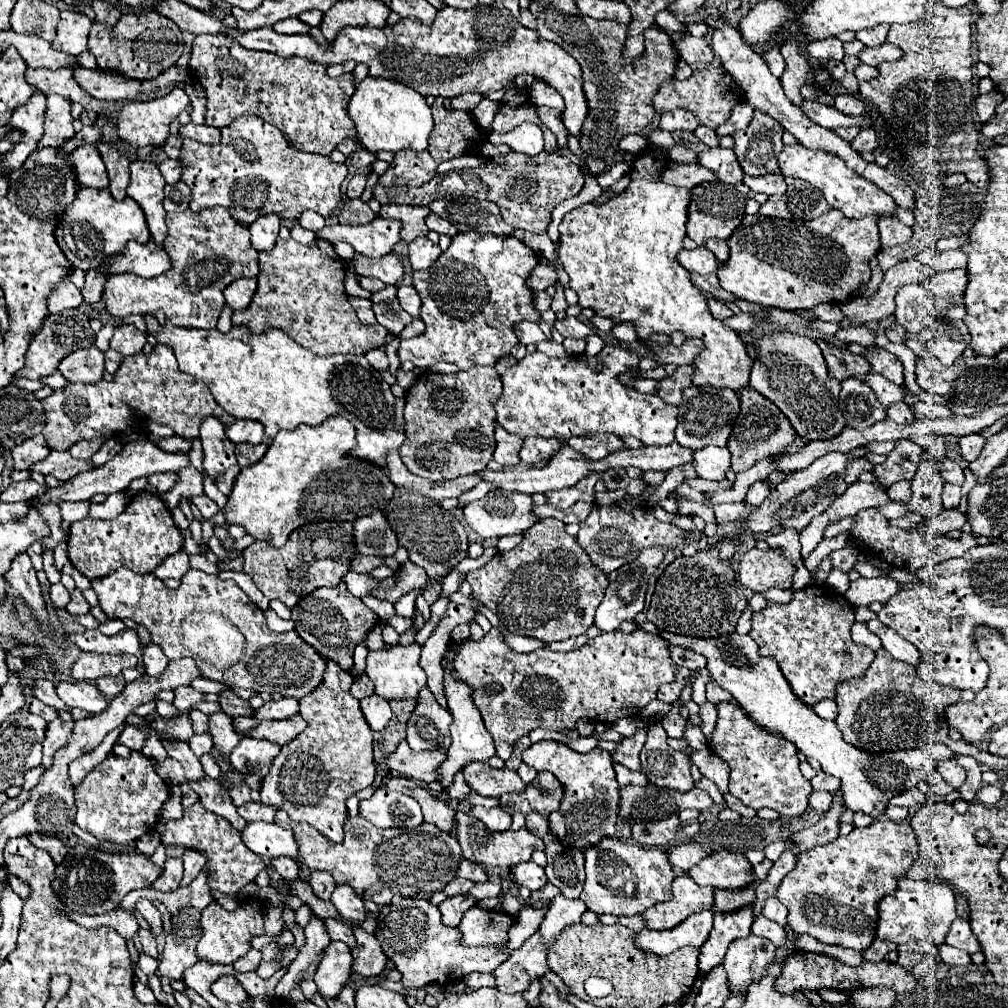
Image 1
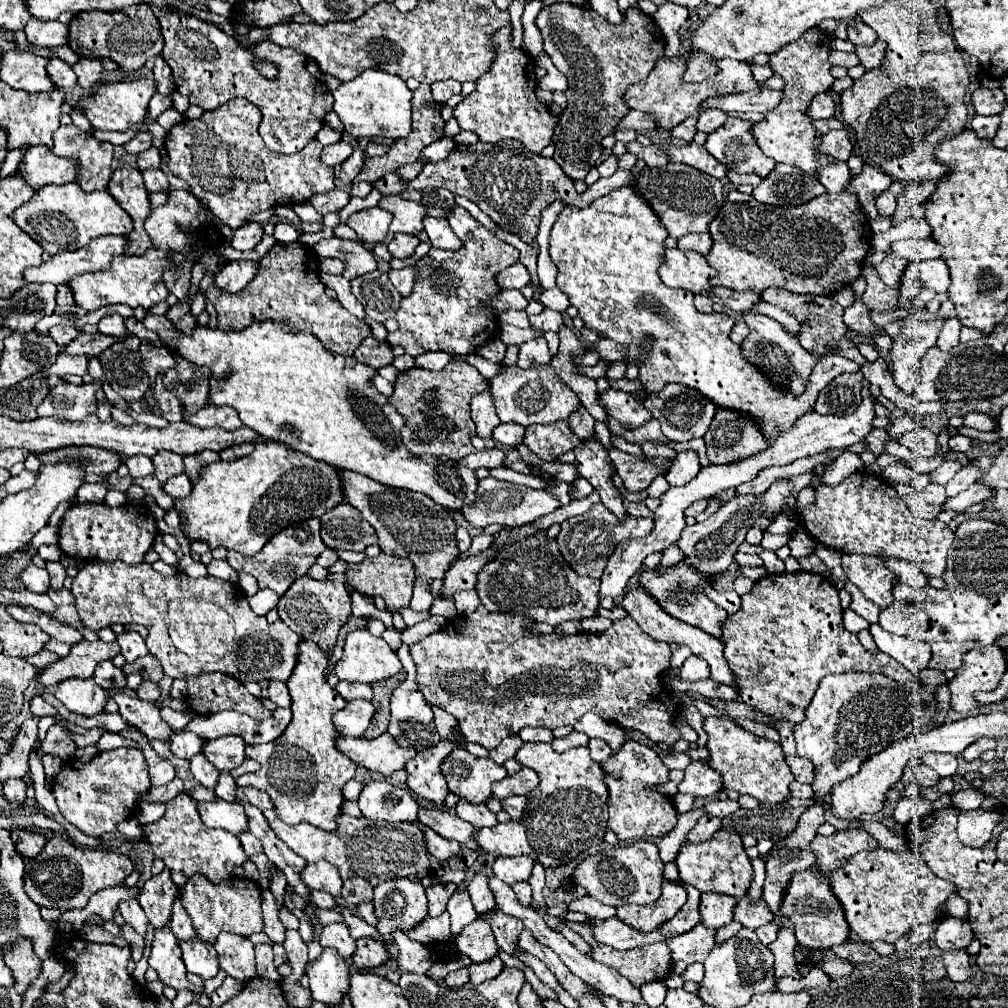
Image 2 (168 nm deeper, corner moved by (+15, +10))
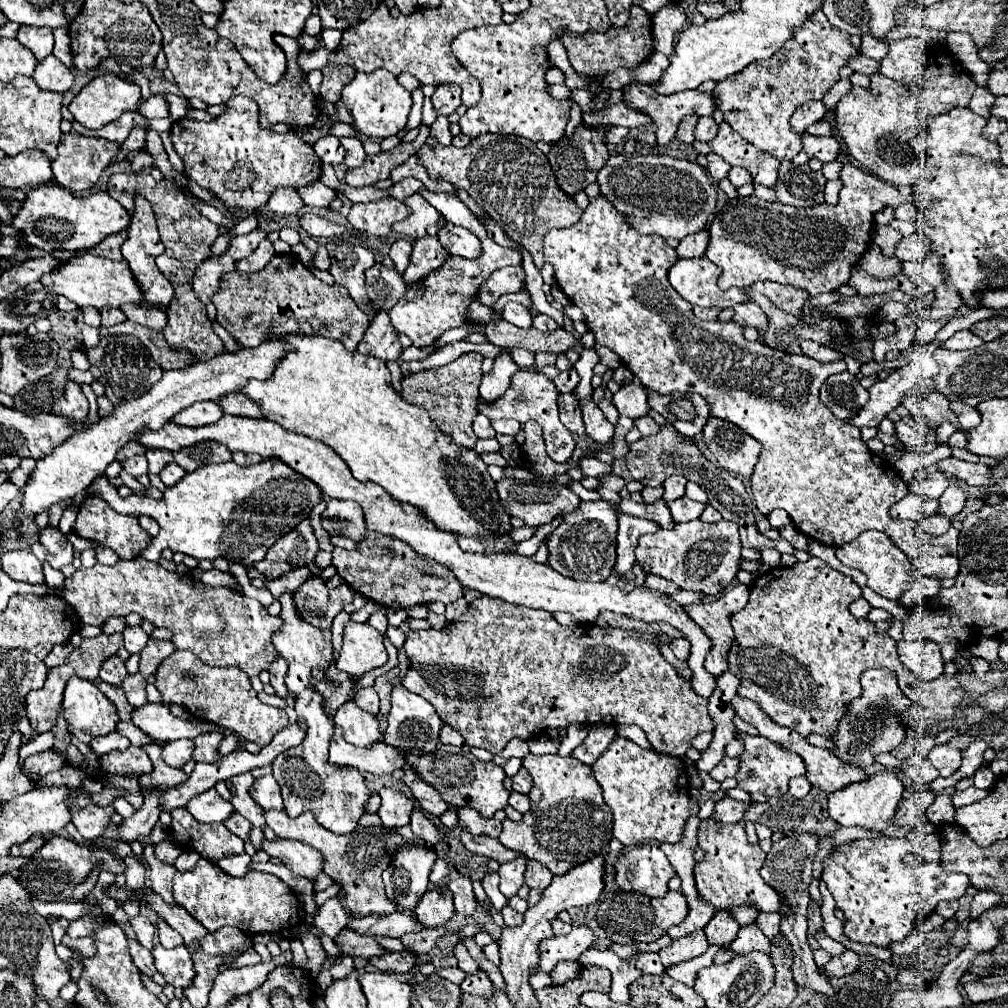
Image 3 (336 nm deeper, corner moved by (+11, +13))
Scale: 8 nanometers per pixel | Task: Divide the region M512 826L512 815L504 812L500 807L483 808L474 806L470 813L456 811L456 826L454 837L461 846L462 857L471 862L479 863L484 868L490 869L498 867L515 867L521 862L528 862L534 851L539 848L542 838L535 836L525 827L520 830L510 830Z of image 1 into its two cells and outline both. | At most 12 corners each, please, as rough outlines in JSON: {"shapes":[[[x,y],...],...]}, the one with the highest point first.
{"shapes":[[[474,806],[470,814],[492,832],[510,830],[512,815],[500,807]],[[456,811],[462,857],[486,869],[528,862],[542,839],[492,832]]]}

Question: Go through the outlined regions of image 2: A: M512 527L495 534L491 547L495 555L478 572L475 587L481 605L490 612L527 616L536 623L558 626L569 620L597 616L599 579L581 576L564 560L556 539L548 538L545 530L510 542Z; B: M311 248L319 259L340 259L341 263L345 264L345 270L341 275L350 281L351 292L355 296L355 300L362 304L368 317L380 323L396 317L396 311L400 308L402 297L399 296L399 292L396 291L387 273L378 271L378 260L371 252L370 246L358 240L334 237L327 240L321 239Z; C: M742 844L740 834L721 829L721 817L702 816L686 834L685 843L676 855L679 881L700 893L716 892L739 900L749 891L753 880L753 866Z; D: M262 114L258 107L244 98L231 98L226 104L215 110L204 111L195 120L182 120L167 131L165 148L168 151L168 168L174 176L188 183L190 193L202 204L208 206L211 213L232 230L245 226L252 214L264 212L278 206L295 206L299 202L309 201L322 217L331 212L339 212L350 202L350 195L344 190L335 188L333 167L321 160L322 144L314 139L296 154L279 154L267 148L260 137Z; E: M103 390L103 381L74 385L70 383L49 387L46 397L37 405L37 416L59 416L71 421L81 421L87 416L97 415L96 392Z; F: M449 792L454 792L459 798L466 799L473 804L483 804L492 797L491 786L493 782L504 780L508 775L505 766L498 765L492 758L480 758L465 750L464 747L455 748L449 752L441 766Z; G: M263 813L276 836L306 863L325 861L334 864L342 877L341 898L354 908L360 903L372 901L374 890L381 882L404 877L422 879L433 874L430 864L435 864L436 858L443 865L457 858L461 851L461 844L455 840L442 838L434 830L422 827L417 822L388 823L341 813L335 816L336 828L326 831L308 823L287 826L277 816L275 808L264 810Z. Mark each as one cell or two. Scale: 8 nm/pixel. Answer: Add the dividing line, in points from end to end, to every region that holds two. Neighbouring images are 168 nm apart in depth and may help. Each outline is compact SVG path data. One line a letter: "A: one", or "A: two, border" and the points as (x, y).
A: one
B: two, border (377, 269), (356, 275), (349, 280)
C: two, border (720, 829), (701, 843), (685, 843)
D: two, border (335, 189), (315, 193), (309, 201)
E: one
F: one
G: two, border (423, 827), (427, 852), (434, 860)

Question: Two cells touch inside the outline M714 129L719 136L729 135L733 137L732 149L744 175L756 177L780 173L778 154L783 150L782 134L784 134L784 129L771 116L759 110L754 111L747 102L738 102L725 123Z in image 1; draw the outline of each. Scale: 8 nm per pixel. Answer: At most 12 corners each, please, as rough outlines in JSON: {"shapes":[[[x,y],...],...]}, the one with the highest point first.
{"shapes":[[[738,102],[731,116],[715,132],[733,136],[747,128],[754,110],[747,102]],[[759,110],[733,134],[744,175],[780,173],[784,129]]]}

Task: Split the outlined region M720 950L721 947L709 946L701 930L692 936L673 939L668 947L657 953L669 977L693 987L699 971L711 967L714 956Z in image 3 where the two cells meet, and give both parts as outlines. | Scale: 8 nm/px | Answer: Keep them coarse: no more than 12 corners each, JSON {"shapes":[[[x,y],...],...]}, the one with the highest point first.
{"shapes":[[[701,930],[660,949],[665,970],[703,955],[709,943]],[[709,946],[695,959],[665,970],[669,977],[689,987],[697,974],[711,967],[721,947]]]}

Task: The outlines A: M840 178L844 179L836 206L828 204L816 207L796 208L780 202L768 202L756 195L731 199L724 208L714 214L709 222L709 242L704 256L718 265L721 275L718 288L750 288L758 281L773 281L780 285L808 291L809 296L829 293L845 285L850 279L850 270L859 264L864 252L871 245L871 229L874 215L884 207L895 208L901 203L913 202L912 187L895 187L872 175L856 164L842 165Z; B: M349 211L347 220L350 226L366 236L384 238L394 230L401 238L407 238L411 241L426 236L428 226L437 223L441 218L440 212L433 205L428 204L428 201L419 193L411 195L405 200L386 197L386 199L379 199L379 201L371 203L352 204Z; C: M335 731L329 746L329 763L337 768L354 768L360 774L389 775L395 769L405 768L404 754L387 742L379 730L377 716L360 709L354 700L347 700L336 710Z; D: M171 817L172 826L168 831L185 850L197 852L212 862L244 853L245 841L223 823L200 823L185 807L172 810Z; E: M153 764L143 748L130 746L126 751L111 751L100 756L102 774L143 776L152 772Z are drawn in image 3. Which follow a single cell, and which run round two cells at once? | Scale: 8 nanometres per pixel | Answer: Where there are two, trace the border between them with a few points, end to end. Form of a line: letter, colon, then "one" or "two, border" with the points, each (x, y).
A: one
B: two, border (405, 200), (411, 213), (402, 221), (397, 221), (392, 226), (393, 229)
C: two, border (335, 726), (338, 725), (343, 737), (356, 747), (369, 747), (374, 743), (382, 742)
D: one
E: one

